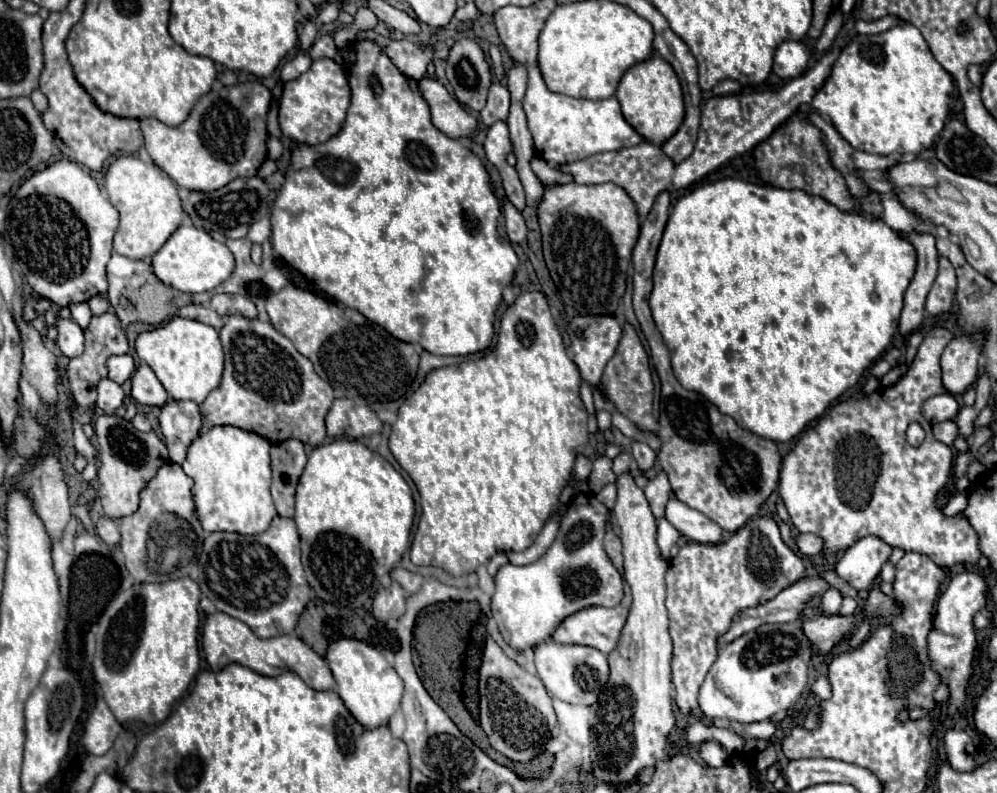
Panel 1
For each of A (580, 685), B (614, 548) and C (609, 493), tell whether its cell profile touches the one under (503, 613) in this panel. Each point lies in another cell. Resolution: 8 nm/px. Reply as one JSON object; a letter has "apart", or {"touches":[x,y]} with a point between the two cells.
{"A":{"touches":[541,642]},"B":{"touches":[605,548]},"C":{"touches":[602,503]}}

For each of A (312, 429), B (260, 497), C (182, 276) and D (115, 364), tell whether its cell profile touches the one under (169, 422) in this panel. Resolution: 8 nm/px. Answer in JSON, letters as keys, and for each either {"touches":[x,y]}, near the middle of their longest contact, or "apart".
{"A":{"touches":[203,417]},"B":{"touches":[188,447]},"C":"apart","D":"apart"}

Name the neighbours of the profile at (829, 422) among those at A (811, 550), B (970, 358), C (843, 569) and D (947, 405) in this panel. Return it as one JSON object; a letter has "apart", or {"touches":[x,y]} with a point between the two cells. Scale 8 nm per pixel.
{"A":{"touches":[818,536]},"B":{"touches":[940,366]},"C":{"touches":[867,536]},"D":{"touches":[921,407]}}

